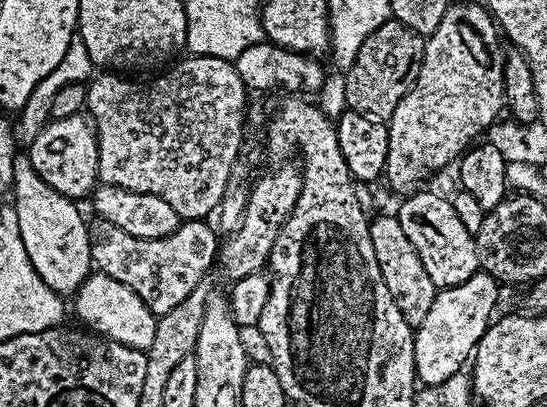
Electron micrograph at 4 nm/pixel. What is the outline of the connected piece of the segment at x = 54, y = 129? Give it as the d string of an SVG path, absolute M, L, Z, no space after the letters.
M79 115L68 119L51 119L44 128L33 134L28 163L60 195L71 199L89 198L93 194L98 179L98 136L91 122Z

